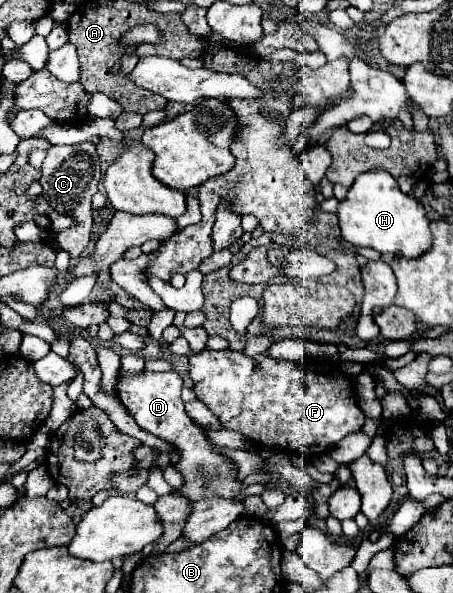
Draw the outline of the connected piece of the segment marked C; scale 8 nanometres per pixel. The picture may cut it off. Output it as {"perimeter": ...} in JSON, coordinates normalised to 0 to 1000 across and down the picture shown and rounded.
{"perimeter":[[[179,239],[166,246],[113,246],[104,253],[104,266],[95,270],[95,297],[91,297],[91,314],[95,314],[95,334],[113,344],[117,354],[161,364],[170,371],[170,381],[157,381],[152,388],[139,388],[126,395],[126,408],[152,432],[179,435],[183,425],[192,422],[201,408],[201,331],[214,324],[214,310],[223,304],[223,280],[219,280],[219,263],[214,253],[201,239]]]}

